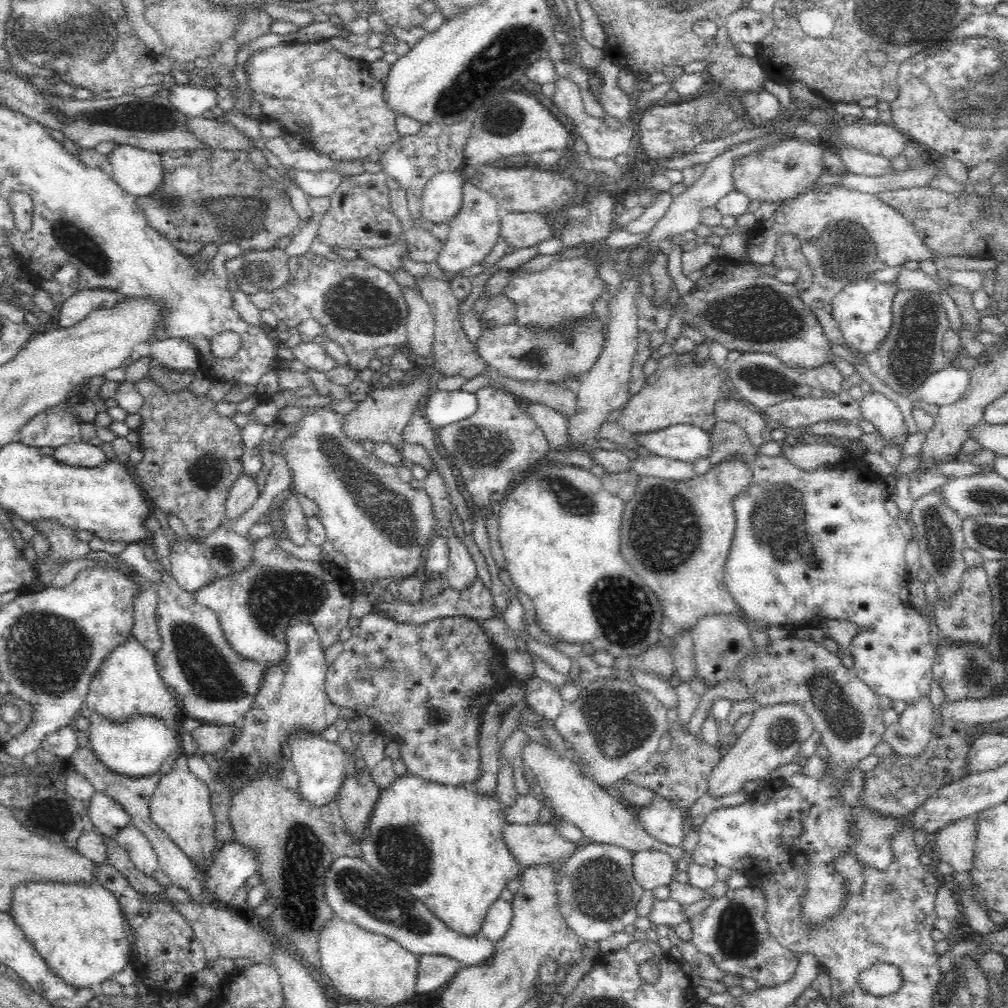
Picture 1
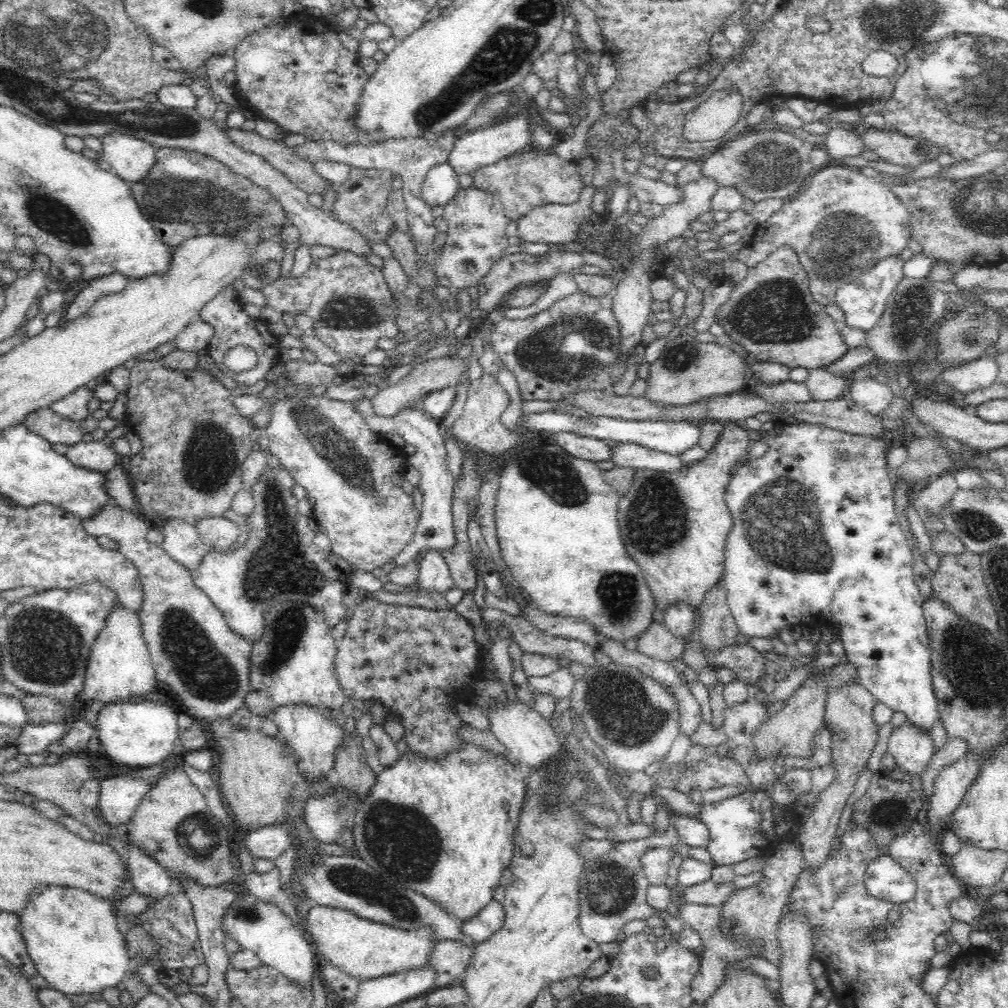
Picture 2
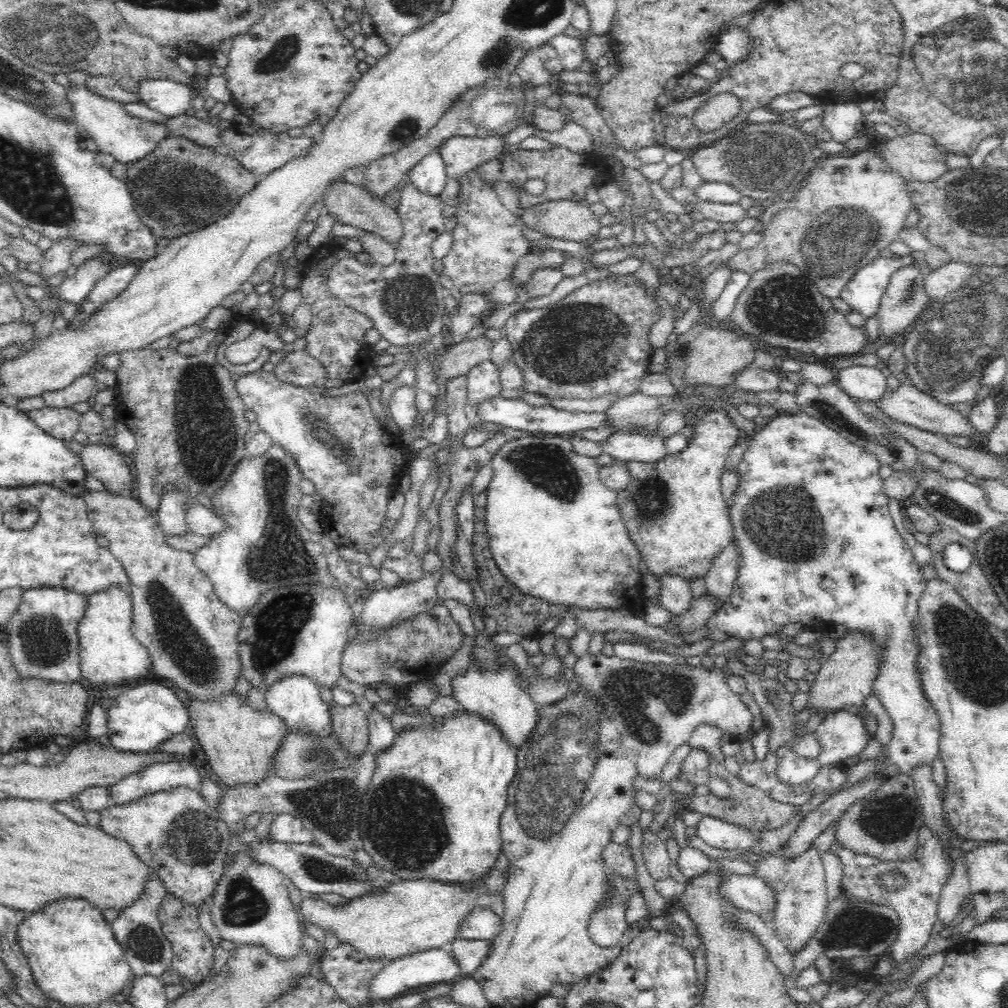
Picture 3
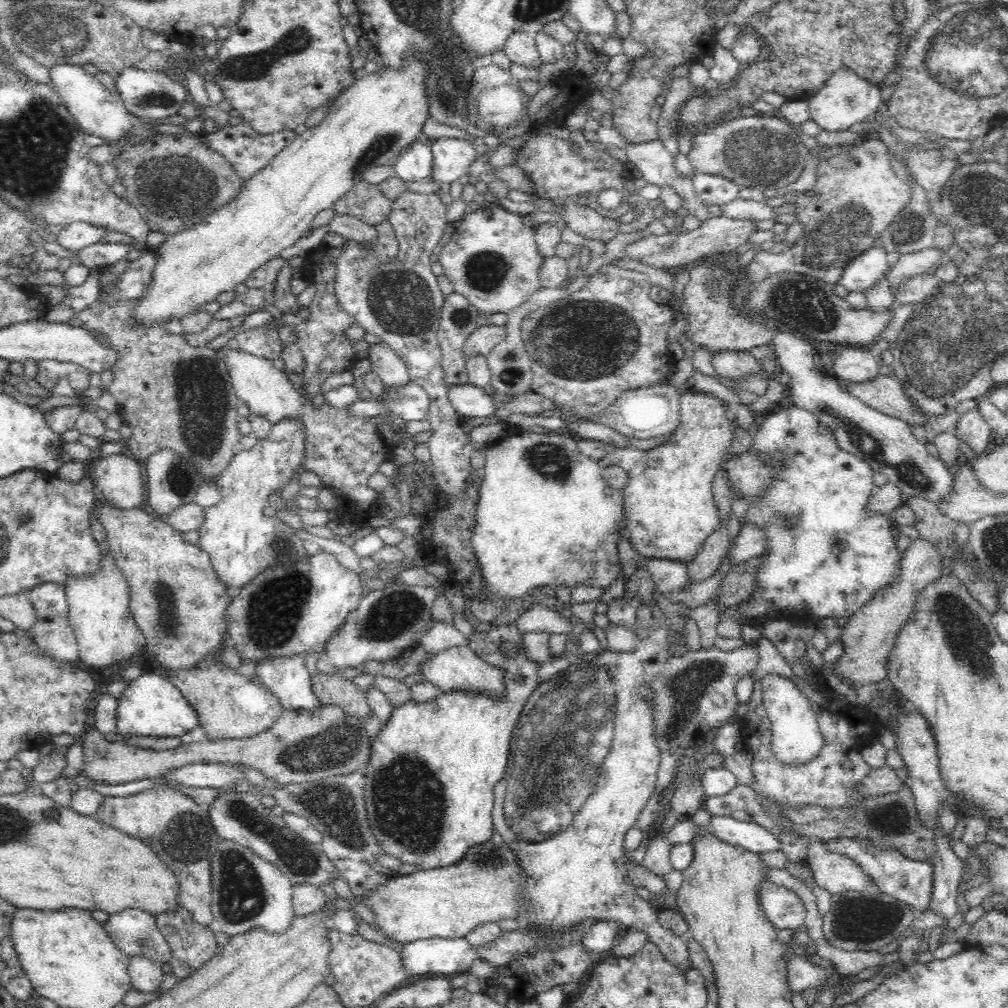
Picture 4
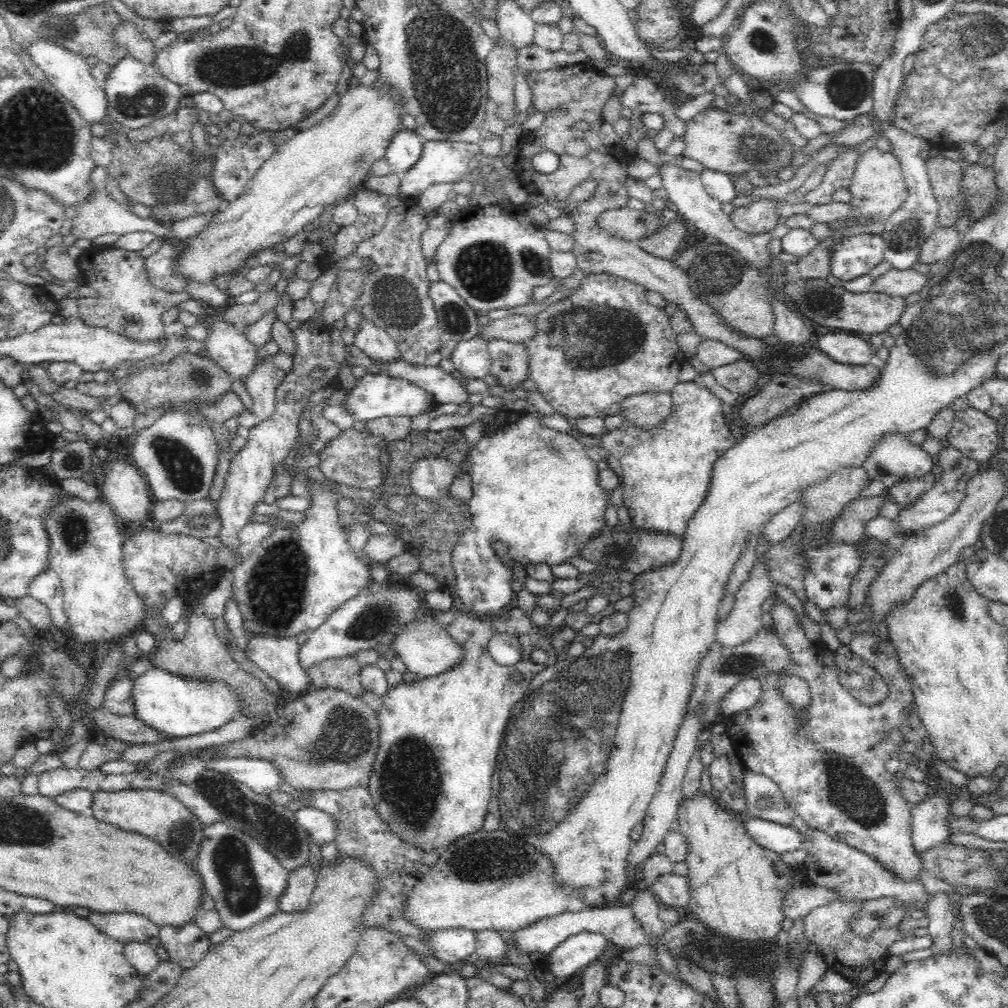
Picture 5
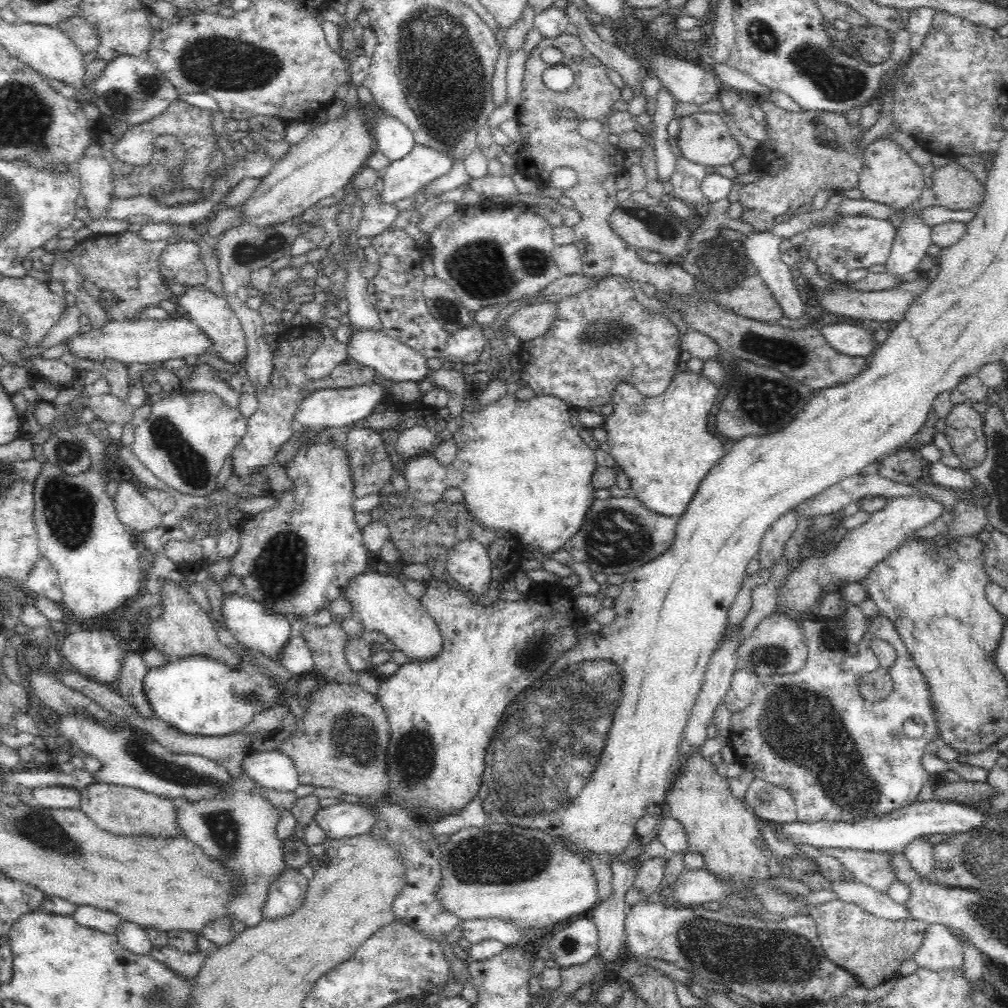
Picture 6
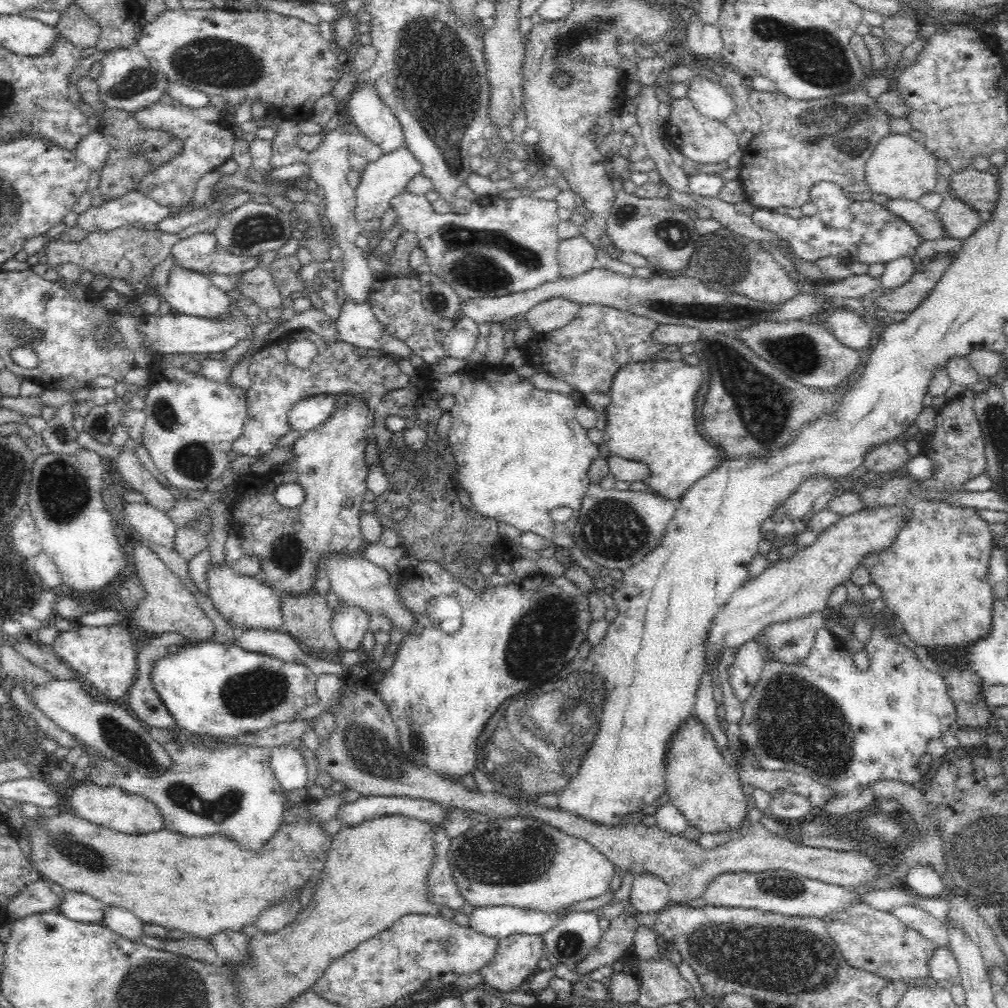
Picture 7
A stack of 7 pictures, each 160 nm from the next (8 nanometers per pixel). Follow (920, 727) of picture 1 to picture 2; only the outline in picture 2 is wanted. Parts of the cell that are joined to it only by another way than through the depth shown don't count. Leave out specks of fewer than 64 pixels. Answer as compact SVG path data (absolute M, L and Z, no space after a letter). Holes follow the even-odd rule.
M905 723L893 729L887 748L888 754L891 754L896 759L898 769L908 773L910 776L917 774L920 778L926 772L926 768L928 768L929 762L935 754L930 735L924 733L918 727L914 727L914 725L910 725L910 723Z

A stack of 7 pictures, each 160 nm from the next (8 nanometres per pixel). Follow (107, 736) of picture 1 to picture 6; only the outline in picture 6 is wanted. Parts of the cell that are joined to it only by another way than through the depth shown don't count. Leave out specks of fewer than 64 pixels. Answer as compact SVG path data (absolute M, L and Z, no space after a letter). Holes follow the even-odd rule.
M193 655L170 660L163 666L148 668L144 678L144 693L154 709L155 716L170 726L186 734L224 736L240 732L241 728L252 722L254 716L259 712L276 705L286 704L287 698L292 693L286 688L286 681L280 684L275 677L258 663L246 663L241 660L240 664L236 666L228 666L226 663L218 662L204 655Z

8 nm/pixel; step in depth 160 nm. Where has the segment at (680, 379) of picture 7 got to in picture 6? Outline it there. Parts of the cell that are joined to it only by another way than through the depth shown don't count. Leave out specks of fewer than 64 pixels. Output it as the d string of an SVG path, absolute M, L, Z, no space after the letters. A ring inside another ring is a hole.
M677 372L666 386L666 390L658 396L647 397L630 383L618 384L611 403L613 413L606 417L603 428L607 430L606 448L614 457L618 466L630 478L630 493L637 500L658 514L676 516L677 518L688 508L699 482L718 464L727 449L727 442L718 435L712 435L708 428L708 414L712 404L716 402L719 386L703 372Z

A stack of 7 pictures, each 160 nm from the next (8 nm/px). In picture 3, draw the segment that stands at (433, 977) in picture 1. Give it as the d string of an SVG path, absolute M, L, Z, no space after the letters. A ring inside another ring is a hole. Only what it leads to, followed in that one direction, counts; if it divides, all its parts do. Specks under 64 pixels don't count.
M460 936L449 944L451 953L460 967L460 978L471 975L486 960L491 949L491 940L466 940Z

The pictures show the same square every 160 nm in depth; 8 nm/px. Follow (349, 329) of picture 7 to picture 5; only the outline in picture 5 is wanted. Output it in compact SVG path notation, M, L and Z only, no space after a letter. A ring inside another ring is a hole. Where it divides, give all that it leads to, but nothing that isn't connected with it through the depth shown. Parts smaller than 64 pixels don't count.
M398 356L388 362L373 360L373 358L370 360L380 372L384 372L390 377L402 378L412 384L420 385L426 392L434 395L439 404L448 404L448 402L462 404L468 398L468 391L460 383L458 374L452 375L438 365L413 364L403 356Z

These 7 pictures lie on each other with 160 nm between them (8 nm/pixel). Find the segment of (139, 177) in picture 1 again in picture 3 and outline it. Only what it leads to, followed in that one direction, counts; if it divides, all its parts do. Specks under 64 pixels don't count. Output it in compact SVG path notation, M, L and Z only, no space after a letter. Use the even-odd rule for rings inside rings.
M70 82L70 87L66 88L66 97L72 107L75 122L85 129L85 134L98 145L100 152L112 155L124 165L141 160L172 134L166 129L165 123L131 115L124 109L122 102L96 94L85 83Z

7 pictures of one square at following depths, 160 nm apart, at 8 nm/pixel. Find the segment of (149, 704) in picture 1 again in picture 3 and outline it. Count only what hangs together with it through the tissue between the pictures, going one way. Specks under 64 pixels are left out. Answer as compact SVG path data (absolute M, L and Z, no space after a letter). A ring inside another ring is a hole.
M114 584L106 590L86 595L86 613L80 620L77 636L79 637L79 660L82 678L90 685L106 684L130 685L138 683L151 672L151 659L148 650L134 638L131 632L133 620L132 599L128 590Z

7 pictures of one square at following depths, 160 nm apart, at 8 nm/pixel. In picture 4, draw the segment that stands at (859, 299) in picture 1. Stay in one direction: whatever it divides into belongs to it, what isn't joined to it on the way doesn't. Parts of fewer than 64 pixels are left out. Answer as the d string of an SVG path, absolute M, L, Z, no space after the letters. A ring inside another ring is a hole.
M870 246L848 263L839 282L850 292L865 293L872 289L877 284L875 281L880 281L889 268L887 252L884 248L874 246Z

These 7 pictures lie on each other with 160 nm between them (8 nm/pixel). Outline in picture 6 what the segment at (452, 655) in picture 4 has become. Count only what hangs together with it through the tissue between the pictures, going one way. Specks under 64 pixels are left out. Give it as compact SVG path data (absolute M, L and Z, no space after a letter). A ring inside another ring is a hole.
M364 571L348 580L348 586L342 590L342 595L352 607L353 617L358 620L368 631L384 632L396 649L407 654L411 659L429 660L435 658L442 651L442 638L435 621L426 613L416 597L406 593L402 577L392 577L388 573Z

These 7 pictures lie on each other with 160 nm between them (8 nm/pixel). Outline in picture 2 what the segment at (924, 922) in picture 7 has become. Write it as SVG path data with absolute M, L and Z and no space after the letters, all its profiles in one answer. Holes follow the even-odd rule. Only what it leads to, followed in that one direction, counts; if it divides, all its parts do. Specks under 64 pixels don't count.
M710 876L704 882L684 887L684 895L686 895L686 901L690 903L721 906L740 890L742 889L738 889L733 882L716 882Z

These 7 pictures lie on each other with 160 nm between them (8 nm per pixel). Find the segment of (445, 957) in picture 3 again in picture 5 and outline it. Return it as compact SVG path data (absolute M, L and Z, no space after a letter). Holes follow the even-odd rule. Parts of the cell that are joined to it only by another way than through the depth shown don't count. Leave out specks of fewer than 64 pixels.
M469 928L437 929L427 938L426 944L434 950L435 957L449 968L449 964L458 965L459 959L475 952L475 934L475 930Z

